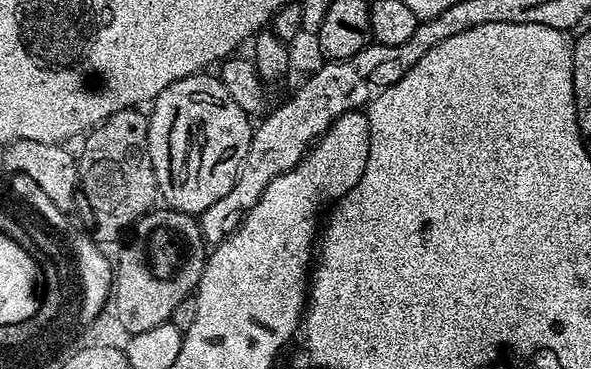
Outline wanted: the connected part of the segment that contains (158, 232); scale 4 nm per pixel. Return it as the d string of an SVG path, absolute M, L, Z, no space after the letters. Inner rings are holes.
M161 207L146 213L137 222L135 232L145 237L141 245L145 245L145 261L153 257L153 269L121 269L121 273L125 273L125 277L121 277L125 289L121 289L121 306L115 313L125 313L125 317L129 317L129 321L120 325L129 335L166 324L175 307L196 290L207 260L205 237L201 233L200 220L194 214Z

